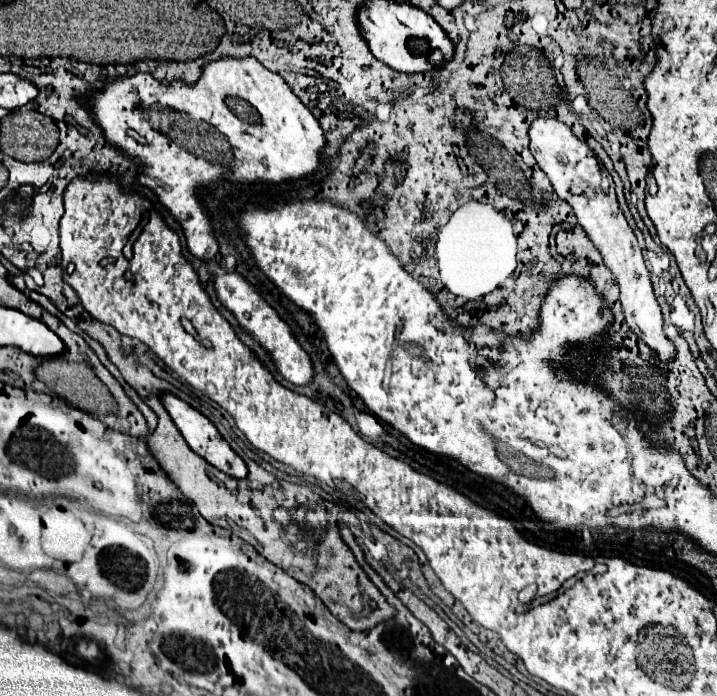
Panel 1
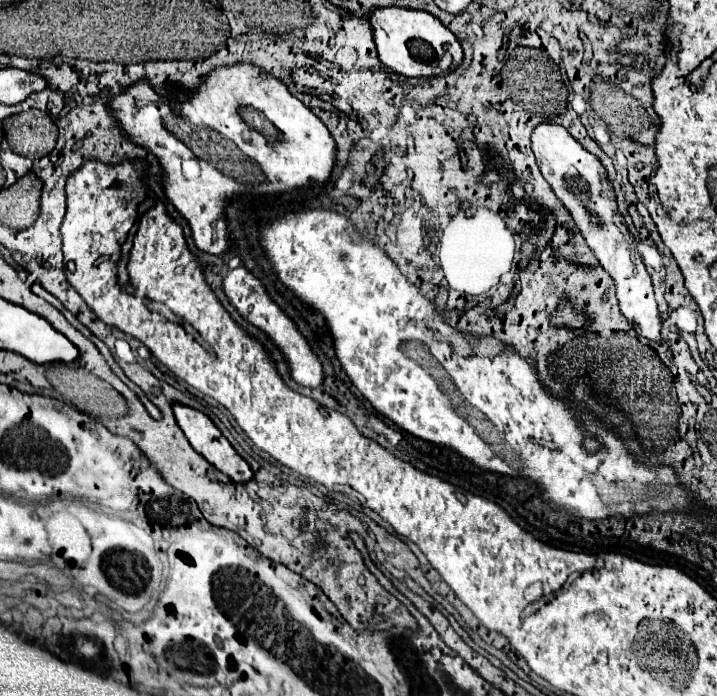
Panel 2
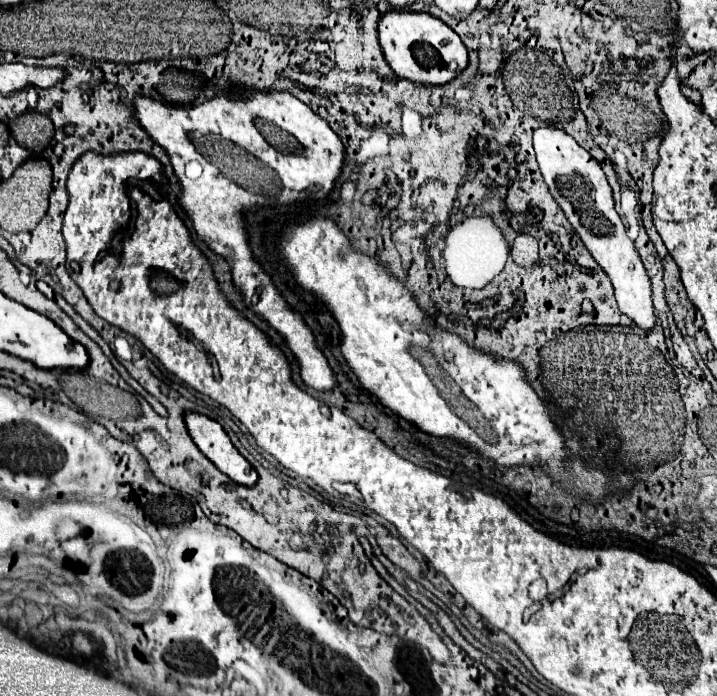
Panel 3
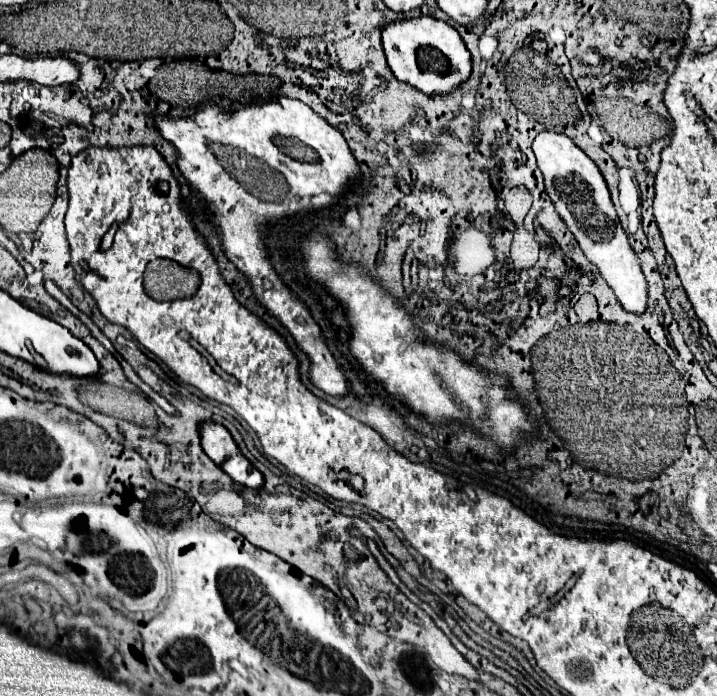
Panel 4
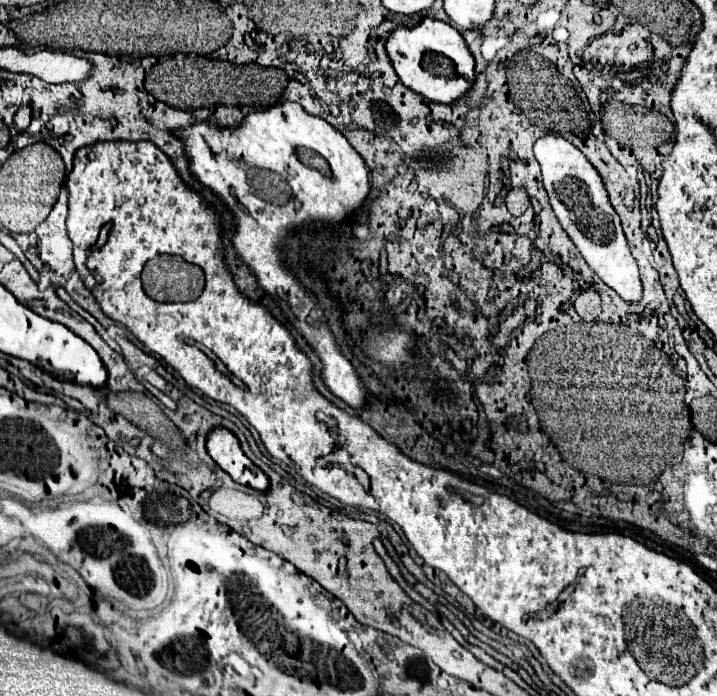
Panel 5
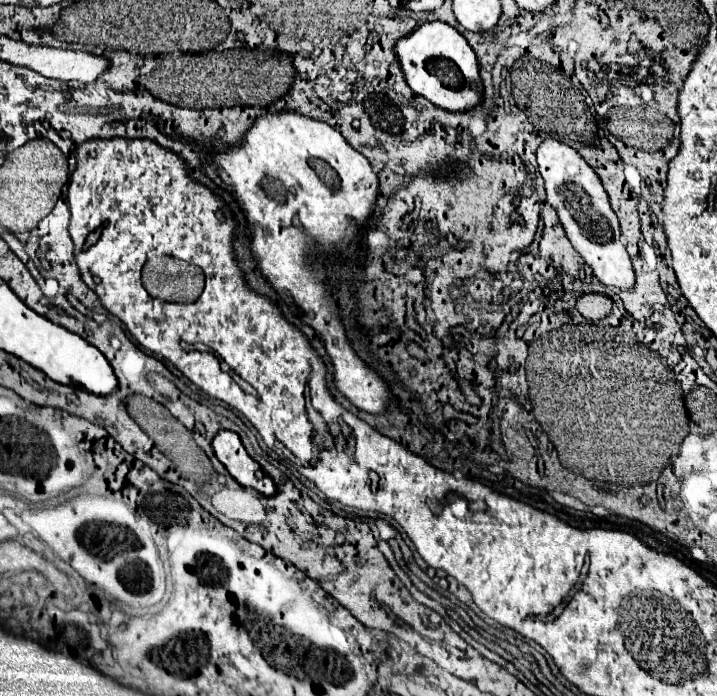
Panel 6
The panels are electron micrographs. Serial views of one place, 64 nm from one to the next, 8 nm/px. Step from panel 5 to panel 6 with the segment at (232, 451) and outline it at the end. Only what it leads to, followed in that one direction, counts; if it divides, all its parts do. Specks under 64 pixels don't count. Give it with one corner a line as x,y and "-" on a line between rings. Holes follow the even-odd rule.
220,430
212,440
212,450
238,484
242,484
246,488
254,488
264,496
276,494
276,486
274,486
272,478
260,468
258,462
254,462
248,456
248,452
244,450
240,436
236,432

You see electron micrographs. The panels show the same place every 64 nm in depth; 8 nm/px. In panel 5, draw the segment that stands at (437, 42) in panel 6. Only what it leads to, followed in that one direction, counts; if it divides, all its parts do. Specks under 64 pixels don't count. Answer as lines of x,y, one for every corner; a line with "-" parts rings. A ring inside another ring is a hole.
424,18
416,26
396,28
386,38
386,52
400,82
428,100
450,104
474,84
474,56
462,34
442,20

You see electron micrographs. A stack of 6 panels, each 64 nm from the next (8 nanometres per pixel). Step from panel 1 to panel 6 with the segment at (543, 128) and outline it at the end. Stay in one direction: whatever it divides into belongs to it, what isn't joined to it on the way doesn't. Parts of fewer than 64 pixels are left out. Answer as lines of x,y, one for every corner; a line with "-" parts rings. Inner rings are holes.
546,138
536,150
540,174
544,178
548,204
558,212
560,224
566,230
574,250
584,258
584,262
594,270
596,278
618,290
632,290
636,282
636,274
622,242
622,232
614,210
610,208
608,194
592,170
592,166
568,144

